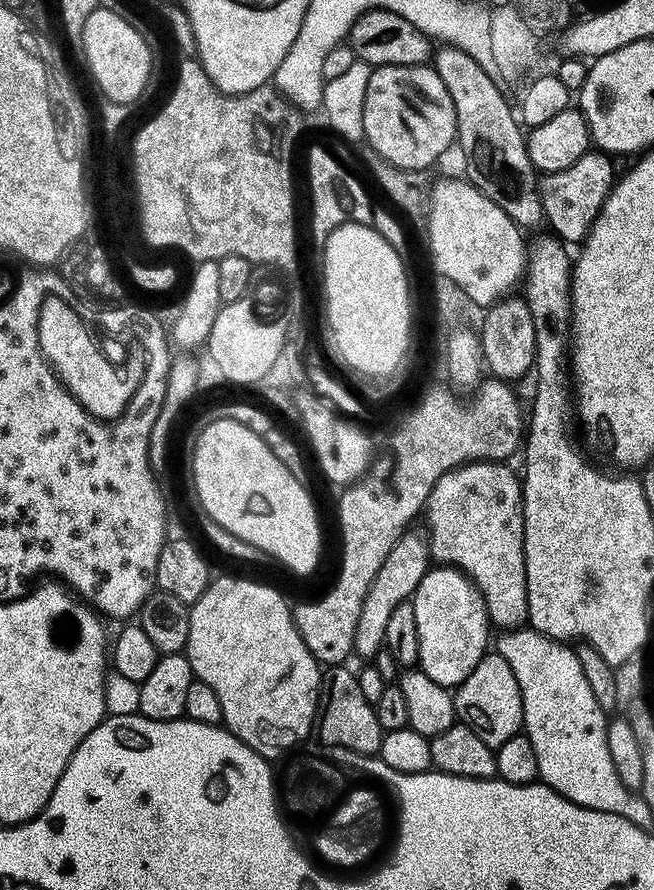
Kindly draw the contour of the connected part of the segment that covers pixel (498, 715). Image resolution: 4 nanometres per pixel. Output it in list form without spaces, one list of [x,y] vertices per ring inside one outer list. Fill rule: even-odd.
[[[494,650],[485,654],[478,666],[474,666],[474,670],[470,670],[470,675],[454,689],[452,701],[457,721],[469,727],[493,750],[497,750],[508,739],[522,732],[524,711],[522,694],[518,690],[518,678],[514,678],[510,662],[506,662],[506,658],[502,658]]]

